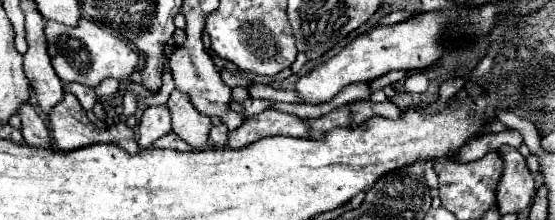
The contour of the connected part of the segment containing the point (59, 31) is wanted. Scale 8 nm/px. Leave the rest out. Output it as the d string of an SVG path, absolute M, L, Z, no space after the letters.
M82 17L76 27L68 27L58 21L48 21L44 27L44 35L46 35L48 55L52 59L52 65L58 77L66 83L76 81L88 87L96 87L106 77L114 77L120 81L122 77L128 77L138 65L136 51L132 51L126 43L122 43L112 33L112 29L106 29L86 17Z

